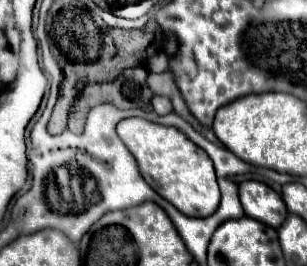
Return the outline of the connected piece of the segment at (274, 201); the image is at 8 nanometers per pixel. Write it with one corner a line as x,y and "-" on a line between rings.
260,181
240,183
240,201
248,217
258,219
274,229
278,229
288,215
282,197
272,187

